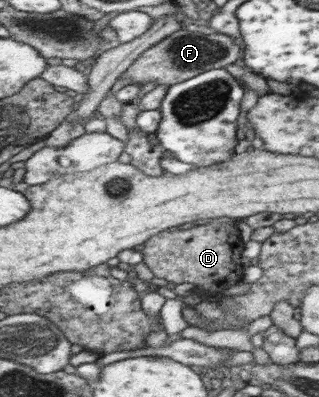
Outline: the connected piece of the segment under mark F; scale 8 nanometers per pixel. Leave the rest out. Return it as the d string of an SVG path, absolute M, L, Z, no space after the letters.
M182 27L136 55L128 68L118 76L118 79L128 78L130 85L156 82L158 85L170 86L184 82L207 70L232 64L236 58L241 58L241 51L241 39L236 40L220 33L196 33Z

